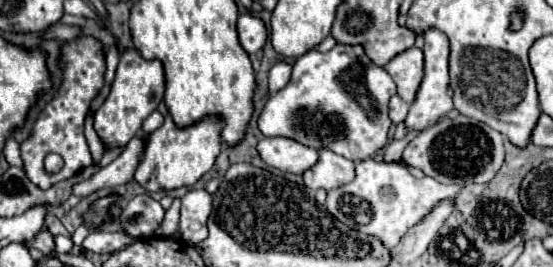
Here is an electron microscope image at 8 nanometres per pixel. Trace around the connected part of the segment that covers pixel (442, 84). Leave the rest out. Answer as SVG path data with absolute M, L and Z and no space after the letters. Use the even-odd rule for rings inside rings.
M429 29L425 35L425 75L423 81L417 89L415 101L409 109L409 115L405 119L405 127L413 129L413 131L423 131L435 123L439 123L443 117L447 117L453 111L453 99L451 95L447 95L449 91L449 71L447 71L447 59L449 59L449 41L447 35L437 31L437 29Z

